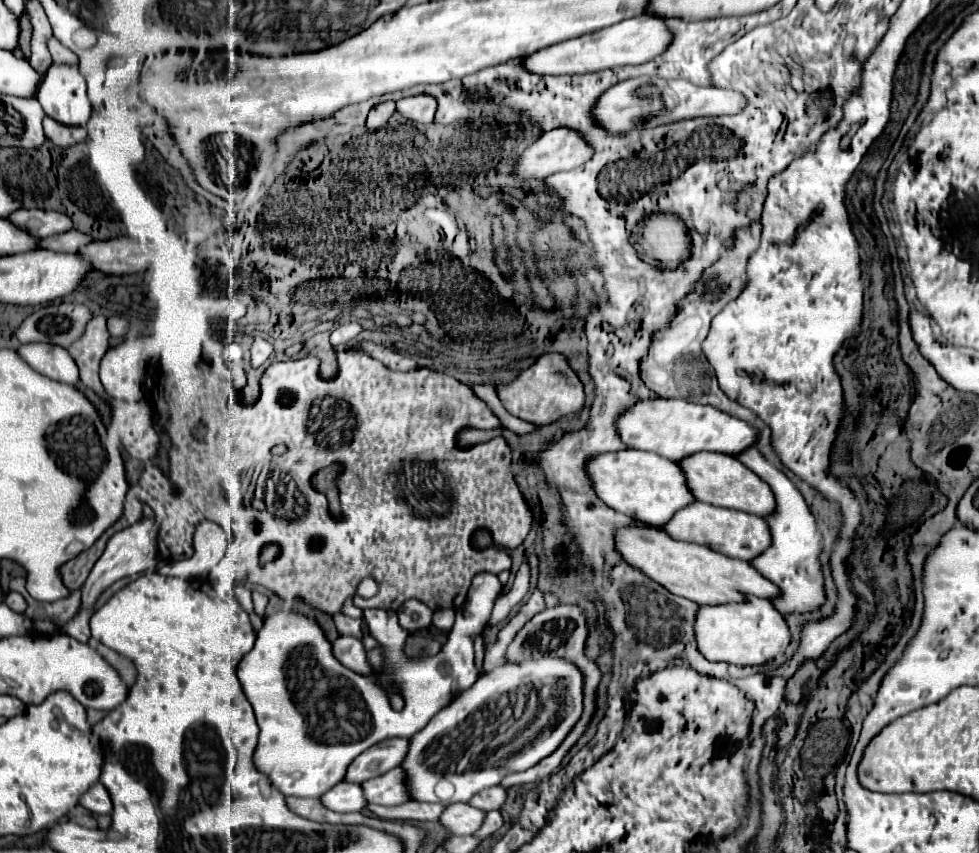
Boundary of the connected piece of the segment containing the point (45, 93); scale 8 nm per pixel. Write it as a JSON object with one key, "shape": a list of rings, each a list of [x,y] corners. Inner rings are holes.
{"shape":[[[52,63],[36,99],[48,117],[66,123],[66,127],[86,125],[92,113],[86,95],[86,81],[78,67]]]}

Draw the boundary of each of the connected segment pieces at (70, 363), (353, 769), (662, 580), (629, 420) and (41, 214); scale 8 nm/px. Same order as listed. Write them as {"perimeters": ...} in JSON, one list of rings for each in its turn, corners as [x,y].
{"perimeters":[[[[28,343],[20,345],[16,353],[40,375],[54,379],[58,383],[76,385],[80,381],[78,367],[74,359],[70,359],[64,347],[54,347],[50,343]]],[[[386,739],[386,741],[370,747],[362,755],[358,755],[358,759],[354,759],[354,763],[350,763],[350,767],[346,769],[344,781],[362,783],[366,779],[378,777],[378,775],[398,767],[398,763],[406,755],[406,749],[408,749],[408,739]]],[[[620,527],[614,531],[616,551],[630,563],[634,569],[642,571],[646,577],[656,581],[658,585],[666,587],[670,593],[686,597],[698,605],[720,605],[720,603],[734,603],[744,601],[744,593],[770,599],[778,595],[778,587],[758,575],[758,571],[740,559],[726,557],[716,553],[708,547],[676,541],[662,527]]],[[[666,397],[644,399],[640,403],[634,403],[630,411],[622,411],[622,415],[618,415],[616,429],[618,437],[628,447],[652,451],[670,461],[680,461],[682,457],[694,451],[718,451],[736,455],[746,447],[754,445],[756,441],[756,429],[750,427],[746,421],[726,415],[724,411],[718,411],[716,407],[710,405],[686,403],[684,399],[666,399]]],[[[18,209],[6,217],[18,229],[24,229],[32,237],[50,237],[72,229],[72,219],[64,213],[44,209]]]]}

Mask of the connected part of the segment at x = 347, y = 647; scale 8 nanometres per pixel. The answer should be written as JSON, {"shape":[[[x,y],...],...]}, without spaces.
{"shape":[[[338,637],[336,641],[332,641],[332,651],[334,657],[348,669],[362,673],[362,675],[370,675],[372,667],[366,661],[366,653],[362,647],[362,641],[358,641],[356,637]]]}

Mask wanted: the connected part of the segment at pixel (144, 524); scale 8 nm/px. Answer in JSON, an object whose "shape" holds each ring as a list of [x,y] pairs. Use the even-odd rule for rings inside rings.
{"shape":[[[150,509],[144,511],[144,519],[124,531],[118,531],[110,537],[110,541],[106,543],[106,551],[104,555],[98,559],[98,563],[94,565],[90,577],[86,579],[86,583],[82,585],[82,605],[78,609],[78,613],[68,621],[64,623],[58,633],[64,633],[64,635],[72,635],[72,639],[78,639],[80,643],[88,643],[90,639],[90,617],[94,613],[94,605],[98,601],[98,597],[118,579],[124,579],[124,577],[130,577],[130,575],[138,575],[138,573],[144,573],[146,569],[152,569],[156,567],[158,563],[158,547],[156,547],[156,537],[154,533],[156,527],[154,527],[154,515]]]}

